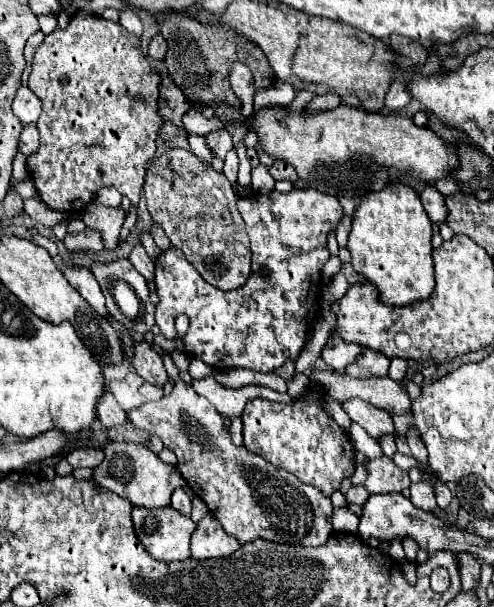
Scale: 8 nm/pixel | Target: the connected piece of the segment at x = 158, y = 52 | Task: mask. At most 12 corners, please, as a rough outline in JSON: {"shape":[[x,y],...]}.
{"shape":[[162,34],[150,42],[148,54],[154,60],[164,60],[168,44]]}

